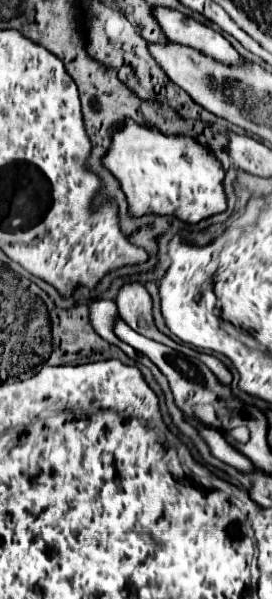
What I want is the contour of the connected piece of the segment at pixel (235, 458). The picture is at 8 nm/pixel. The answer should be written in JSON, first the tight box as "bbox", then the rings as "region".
{"bbox":[197,426,253,470],"region":[[[197,426],[197,428],[201,430],[201,436],[207,440],[211,452],[219,460],[235,466],[237,470],[251,470],[253,468],[253,464],[247,462],[247,458],[241,452],[233,450],[233,446],[229,446],[229,442],[225,442],[225,438],[221,438],[221,434],[217,434],[217,430],[205,430],[205,426]]]}

